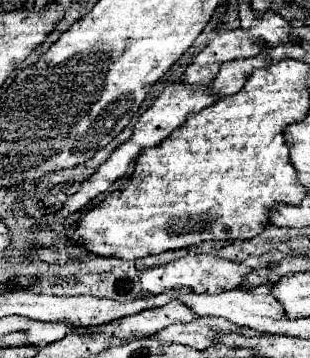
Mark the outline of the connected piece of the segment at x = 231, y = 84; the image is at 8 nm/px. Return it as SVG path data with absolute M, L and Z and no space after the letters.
M258 54L258 56L252 56L252 58L236 58L236 60L230 60L226 62L216 80L212 82L212 90L218 94L216 98L222 98L222 96L230 96L230 94L236 94L242 90L246 78L256 70L256 68L262 68L266 66L266 62L270 60L270 56L266 54Z

